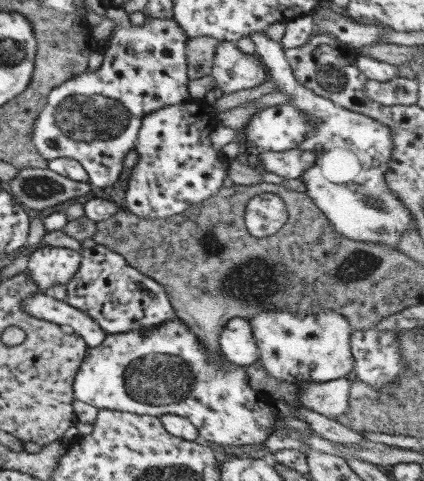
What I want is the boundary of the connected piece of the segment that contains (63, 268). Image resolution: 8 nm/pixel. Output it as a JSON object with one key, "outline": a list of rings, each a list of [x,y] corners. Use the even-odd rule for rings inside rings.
{"outline":[[[38,248],[28,260],[27,273],[41,288],[51,293],[54,284],[68,284],[80,268],[80,253],[70,248]]]}

